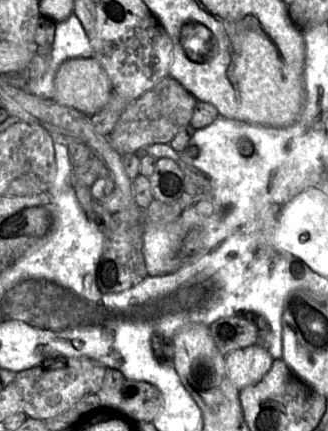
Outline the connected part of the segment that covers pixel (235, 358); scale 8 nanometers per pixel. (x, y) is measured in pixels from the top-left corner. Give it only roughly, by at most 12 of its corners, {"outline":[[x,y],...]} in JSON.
{"outline":[[249,346],[226,355],[226,374],[242,390],[273,362],[268,349]]}

